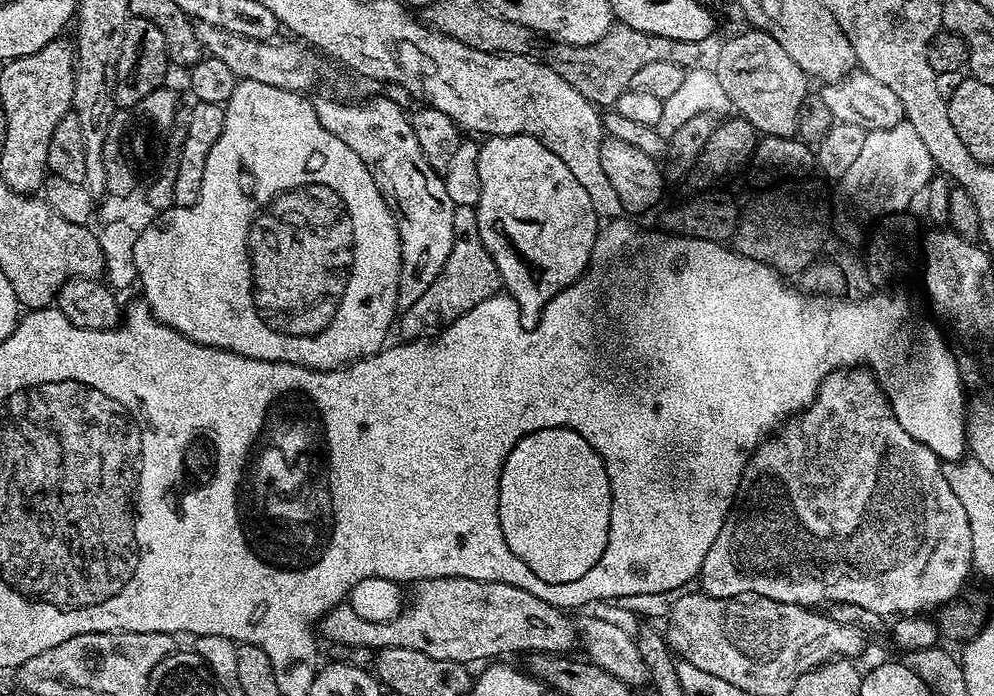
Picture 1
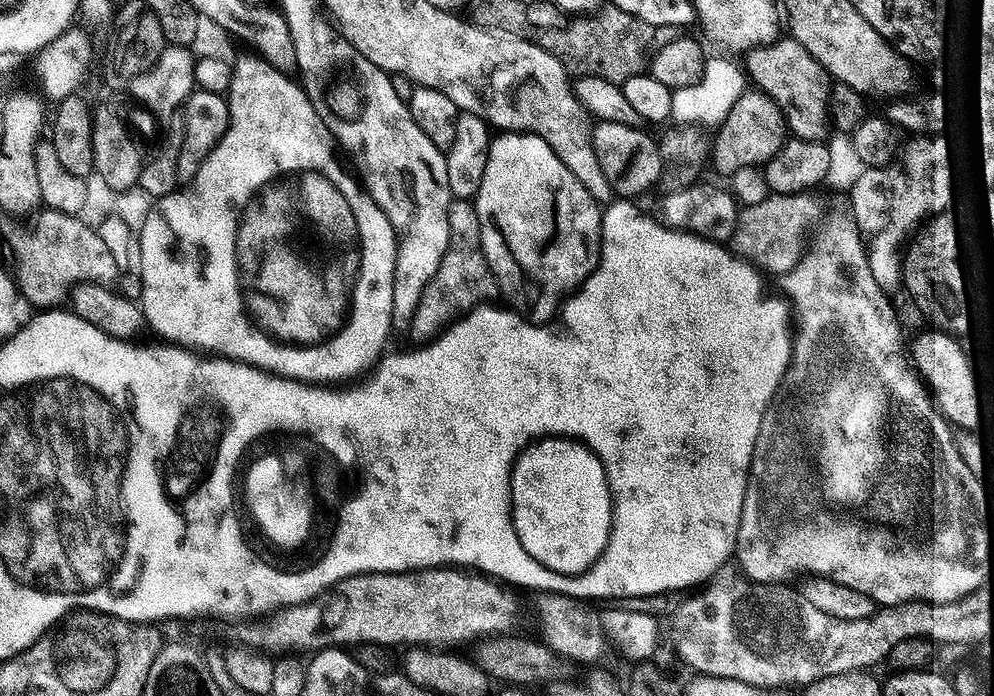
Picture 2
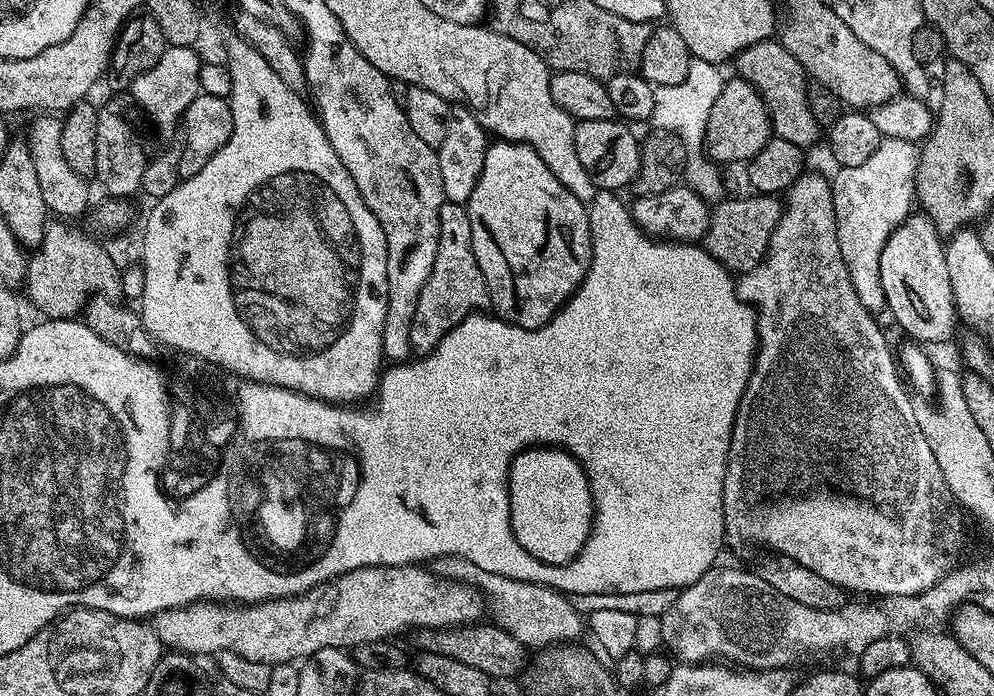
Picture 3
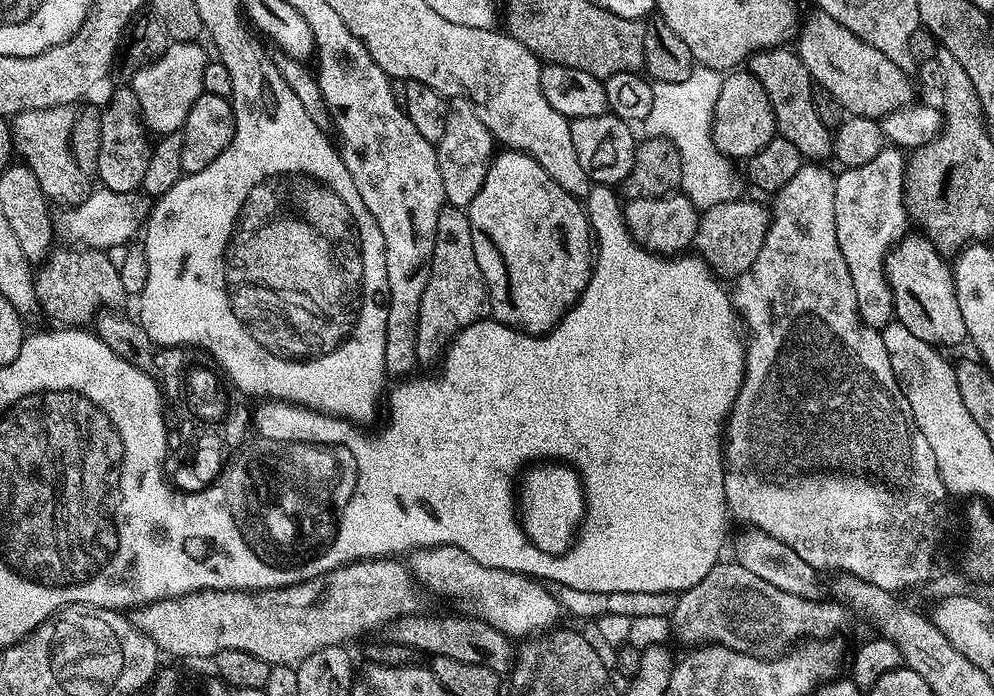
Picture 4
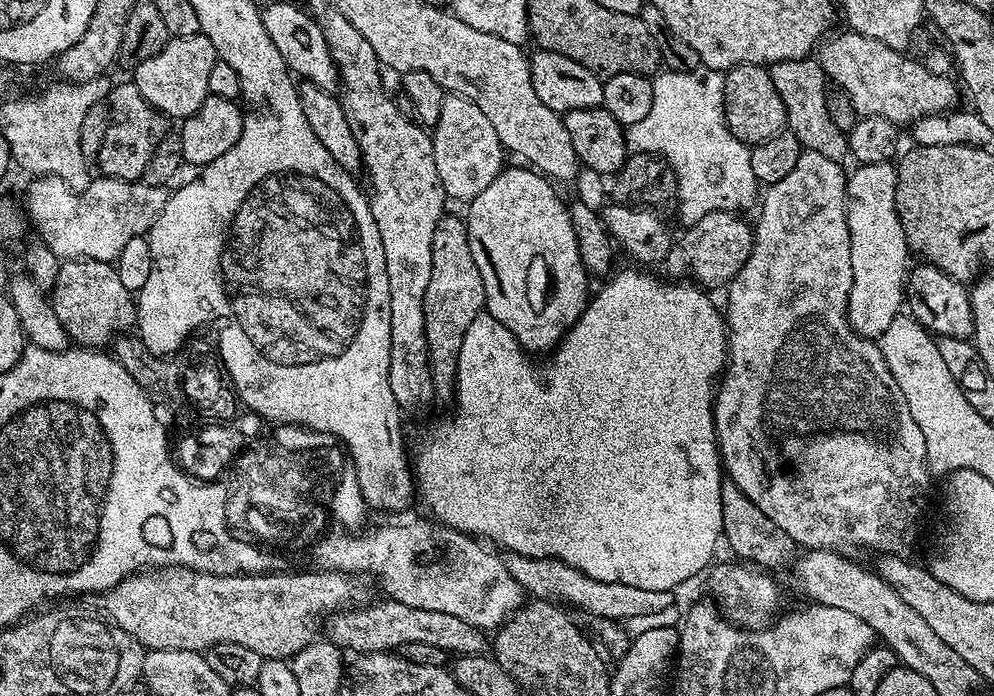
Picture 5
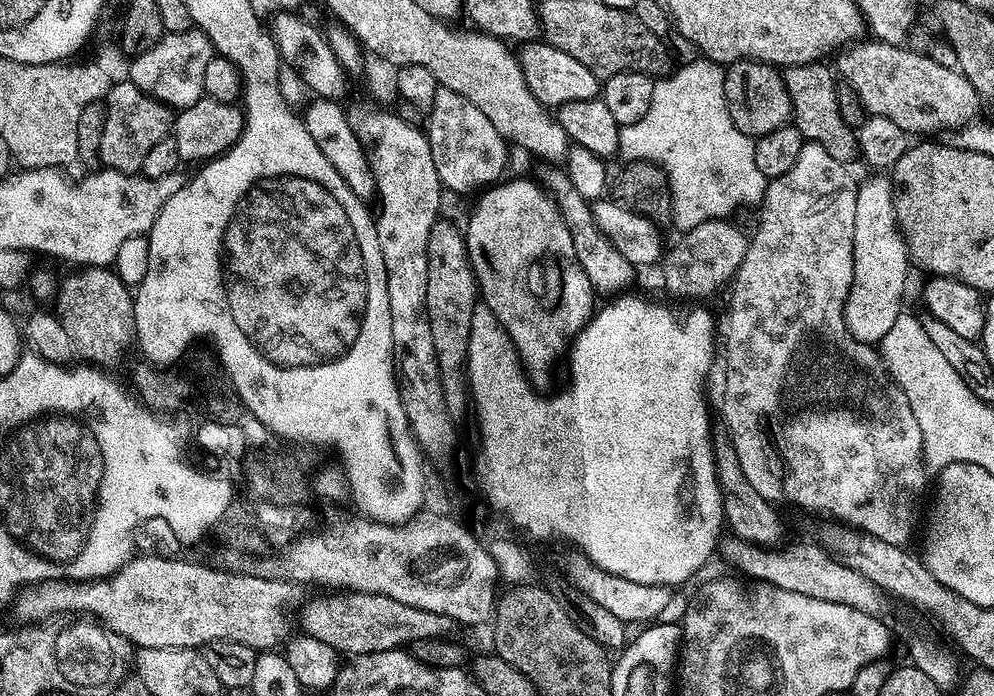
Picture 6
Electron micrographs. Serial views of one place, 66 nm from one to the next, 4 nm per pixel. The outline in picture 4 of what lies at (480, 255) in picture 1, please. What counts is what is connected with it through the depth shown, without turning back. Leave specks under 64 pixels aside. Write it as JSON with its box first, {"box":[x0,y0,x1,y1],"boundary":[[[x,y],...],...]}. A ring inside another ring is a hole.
{"box":[416,206,488,368],"boundary":[[[445,206],[438,214],[436,241],[432,261],[428,264],[426,290],[422,290],[422,306],[418,306],[416,331],[417,365],[432,368],[441,363],[449,344],[464,328],[481,319],[488,308],[488,291],[474,258],[474,238],[470,234],[468,213],[463,208]]]}

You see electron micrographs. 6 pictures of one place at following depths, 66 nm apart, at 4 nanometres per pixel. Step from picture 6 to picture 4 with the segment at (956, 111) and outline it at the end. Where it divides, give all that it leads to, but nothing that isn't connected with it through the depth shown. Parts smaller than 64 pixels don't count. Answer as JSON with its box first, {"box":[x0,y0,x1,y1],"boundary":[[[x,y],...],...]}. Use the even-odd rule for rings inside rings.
{"box":[798,14,913,118],"boundary":[[[815,14],[799,31],[798,51],[802,62],[808,73],[817,85],[820,84],[845,108],[848,116],[871,116],[883,118],[891,112],[899,110],[913,103],[912,80],[899,68],[897,61],[881,50],[865,42],[862,38],[855,36],[844,25],[840,25],[834,18],[823,14]]]}

